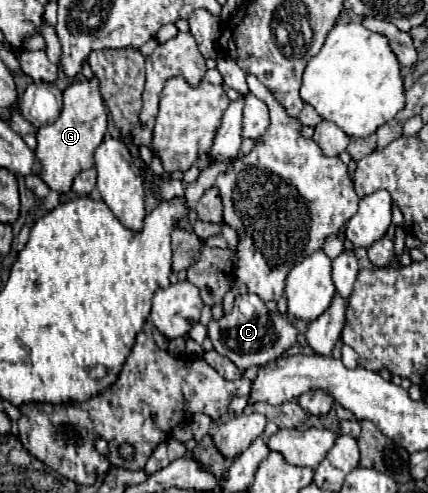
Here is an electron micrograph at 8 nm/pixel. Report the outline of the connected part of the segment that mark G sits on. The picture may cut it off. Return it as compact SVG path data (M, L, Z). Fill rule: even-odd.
M96 77L92 79L76 79L64 89L64 107L60 117L38 129L36 139L36 157L42 163L42 181L58 191L66 193L70 191L72 179L82 171L94 167L94 151L102 143L102 137L108 127L108 113L106 113L106 101L100 93L100 81Z

